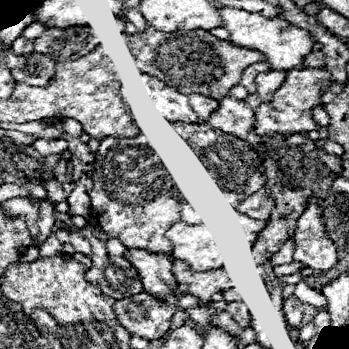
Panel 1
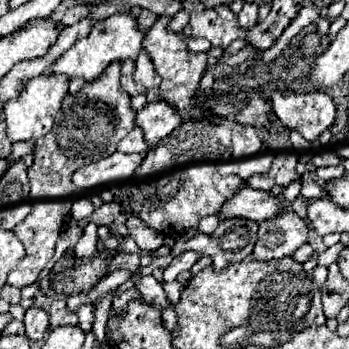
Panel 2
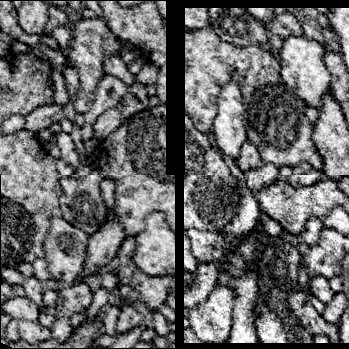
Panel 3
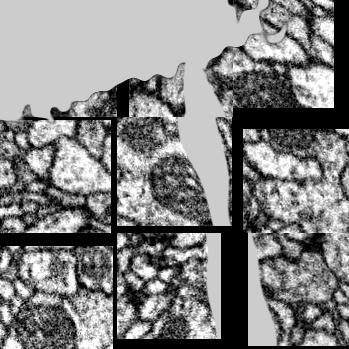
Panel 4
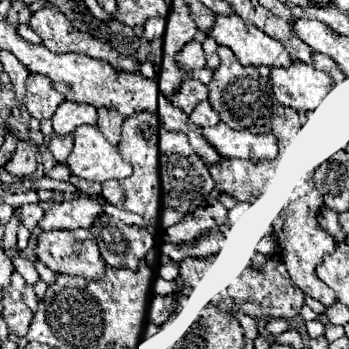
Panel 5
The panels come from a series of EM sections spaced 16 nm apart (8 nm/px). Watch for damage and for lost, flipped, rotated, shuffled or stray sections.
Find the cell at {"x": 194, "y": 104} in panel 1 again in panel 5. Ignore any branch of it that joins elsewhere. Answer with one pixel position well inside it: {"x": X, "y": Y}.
{"x": 203, "y": 115}

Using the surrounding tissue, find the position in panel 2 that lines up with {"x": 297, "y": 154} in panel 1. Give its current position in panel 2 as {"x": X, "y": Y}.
{"x": 220, "y": 84}

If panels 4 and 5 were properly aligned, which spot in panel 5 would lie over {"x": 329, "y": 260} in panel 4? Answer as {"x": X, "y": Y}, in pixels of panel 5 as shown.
{"x": 291, "y": 271}

